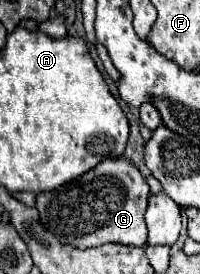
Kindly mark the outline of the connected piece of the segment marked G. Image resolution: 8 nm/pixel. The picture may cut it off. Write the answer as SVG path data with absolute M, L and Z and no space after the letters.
M120 156L102 160L86 174L52 192L38 194L36 208L40 212L40 222L64 244L72 244L76 248L92 248L108 242L146 246L148 232L144 212L148 206L148 196L150 188L144 176L130 160Z

